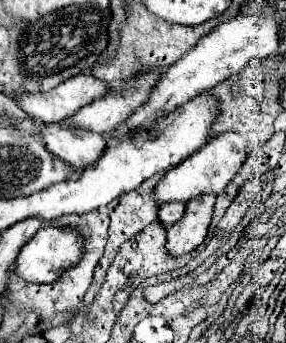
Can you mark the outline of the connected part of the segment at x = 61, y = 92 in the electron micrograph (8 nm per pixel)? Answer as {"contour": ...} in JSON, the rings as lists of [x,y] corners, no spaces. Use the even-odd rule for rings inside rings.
{"contour":[[[79,74],[75,78],[67,78],[67,82],[61,82],[47,94],[23,94],[23,98],[17,98],[17,102],[39,122],[61,122],[77,114],[77,110],[83,106],[103,98],[107,92],[107,82],[91,74]]]}

